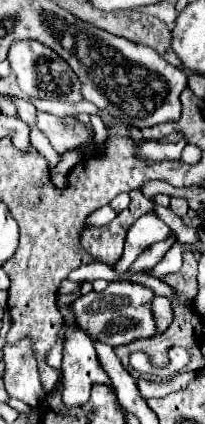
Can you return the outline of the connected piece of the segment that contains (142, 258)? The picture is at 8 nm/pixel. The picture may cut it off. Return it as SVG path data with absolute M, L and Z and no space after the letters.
M174 234L165 241L160 241L151 245L149 249L141 254L129 267L129 273L134 274L154 267L162 260L167 251L173 246L176 241L177 237Z

